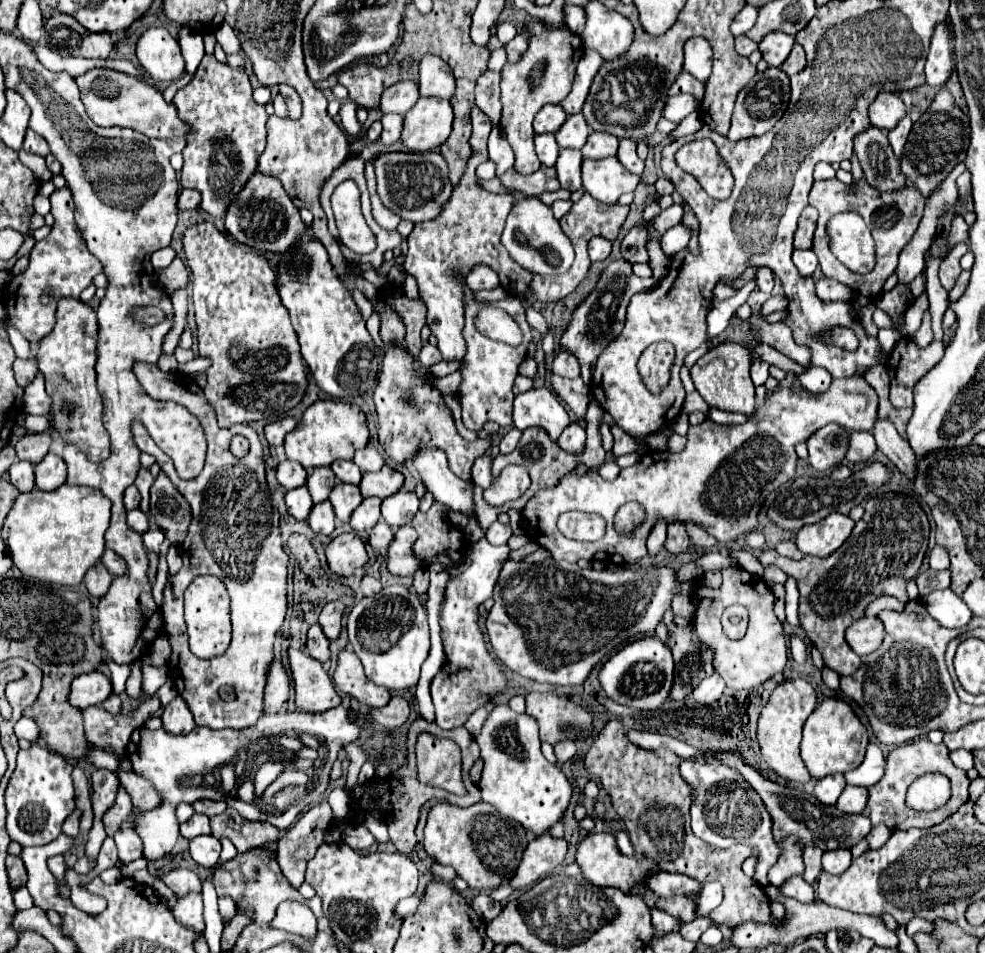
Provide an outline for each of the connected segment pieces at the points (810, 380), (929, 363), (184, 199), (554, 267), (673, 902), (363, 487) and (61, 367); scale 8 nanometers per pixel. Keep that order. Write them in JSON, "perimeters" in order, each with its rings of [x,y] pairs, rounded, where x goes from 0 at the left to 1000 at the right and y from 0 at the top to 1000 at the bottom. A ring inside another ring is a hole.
{"perimeters":[[[[820,385],[820,389],[814,391],[810,398],[822,412],[837,412],[845,402],[845,393],[835,385]]],[[[914,356],[902,375],[914,375],[912,383],[906,385],[906,400],[904,400],[904,423],[906,423],[906,427],[908,429],[928,427],[926,408],[958,375],[958,360],[946,358],[942,364],[932,364],[926,356]]],[[[185,198],[181,207],[181,219],[199,219],[203,215],[203,205],[197,198]]],[[[544,207],[524,209],[514,230],[510,257],[526,278],[538,282],[540,286],[573,286],[583,274],[583,259],[579,257],[579,251],[571,244],[566,232],[560,226],[560,219]]],[[[668,941],[666,943],[666,952],[676,956],[678,960],[682,958],[684,964],[688,964],[688,971],[696,971],[701,966],[705,966],[705,952],[707,952],[707,945],[698,945],[694,941]]],[[[390,488],[382,496],[370,496],[370,501],[365,505],[365,515],[368,515],[368,522],[380,519],[380,522],[392,524],[394,519],[402,517],[408,511],[408,507],[410,507],[408,496]]],[[[63,314],[57,324],[57,341],[39,362],[39,387],[47,396],[47,412],[53,419],[53,454],[61,454],[65,465],[79,467],[89,475],[91,467],[104,467],[102,482],[112,480],[112,463],[104,444],[104,417],[97,406],[97,362],[99,339],[95,324],[81,314]]]]}

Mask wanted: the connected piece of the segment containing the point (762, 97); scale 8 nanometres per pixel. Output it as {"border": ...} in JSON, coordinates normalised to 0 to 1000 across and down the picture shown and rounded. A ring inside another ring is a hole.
{"border":[[[780,70],[778,75],[768,77],[749,98],[739,146],[749,148],[749,146],[757,146],[757,144],[765,144],[782,137],[786,129],[796,121],[800,106],[802,106],[802,85],[792,70]]]}

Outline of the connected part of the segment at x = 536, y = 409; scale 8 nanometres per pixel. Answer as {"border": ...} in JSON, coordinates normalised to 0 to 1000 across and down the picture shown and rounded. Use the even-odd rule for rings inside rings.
{"border":[[[554,406],[538,408],[524,414],[522,419],[522,448],[532,452],[532,448],[548,448],[564,465],[571,452],[579,446],[579,435],[562,412]]]}

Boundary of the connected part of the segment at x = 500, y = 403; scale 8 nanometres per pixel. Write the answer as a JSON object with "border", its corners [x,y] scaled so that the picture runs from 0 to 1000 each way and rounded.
{"border":[[[471,301],[473,343],[471,343],[469,352],[471,352],[471,358],[473,358],[473,373],[469,375],[469,385],[465,387],[465,391],[469,393],[469,400],[467,400],[467,406],[465,406],[465,412],[467,412],[465,421],[469,425],[469,444],[471,444],[473,450],[479,450],[479,452],[487,452],[493,442],[504,442],[510,448],[520,446],[520,419],[522,419],[520,402],[526,393],[526,383],[532,379],[536,362],[540,358],[540,345],[534,337],[530,316],[526,316],[524,312],[514,312],[510,316],[504,316],[502,320],[512,324],[530,343],[532,358],[526,364],[518,364],[514,360],[499,358],[499,356],[491,354],[481,341],[481,335],[485,331],[485,326],[491,322],[491,318],[479,316],[479,305]]]}

